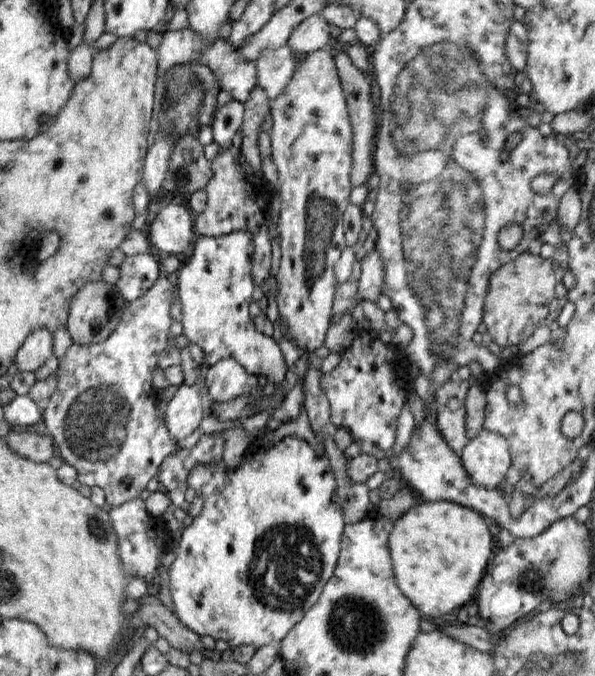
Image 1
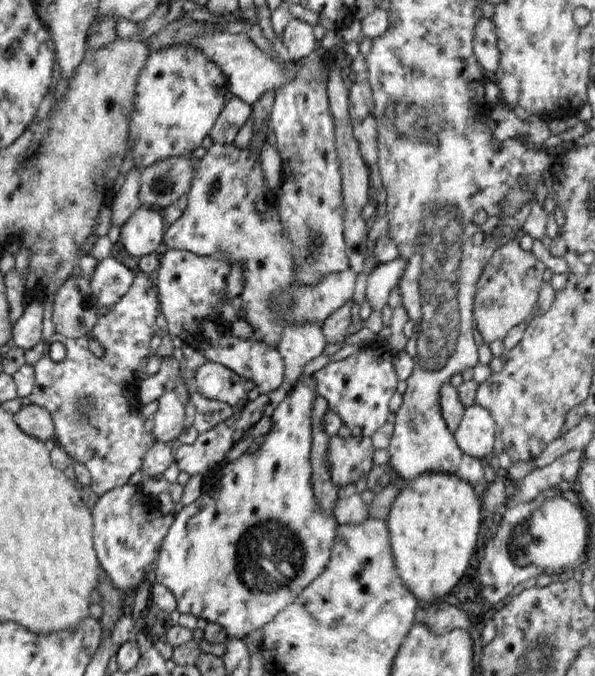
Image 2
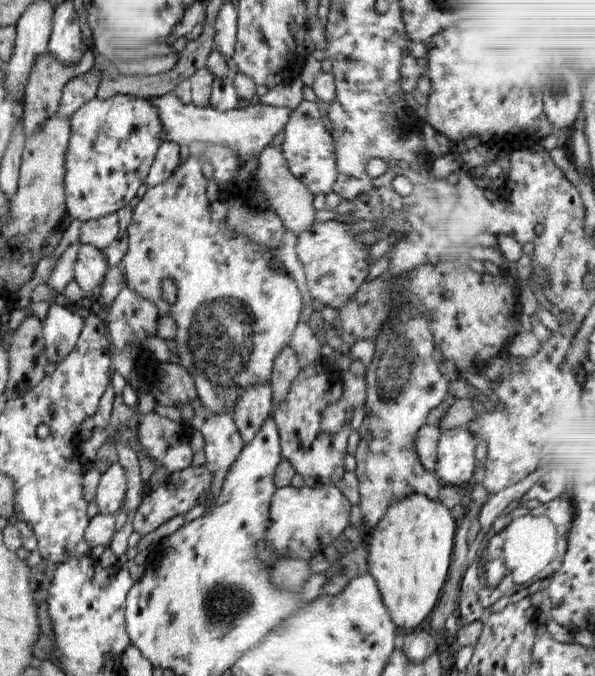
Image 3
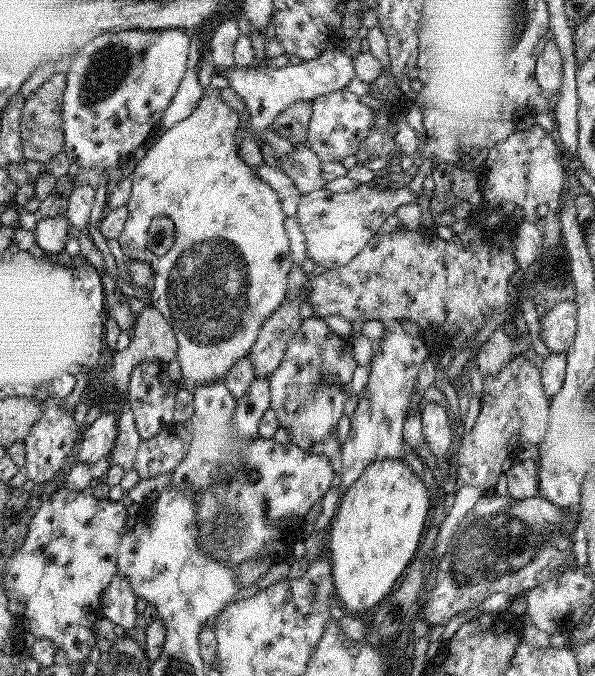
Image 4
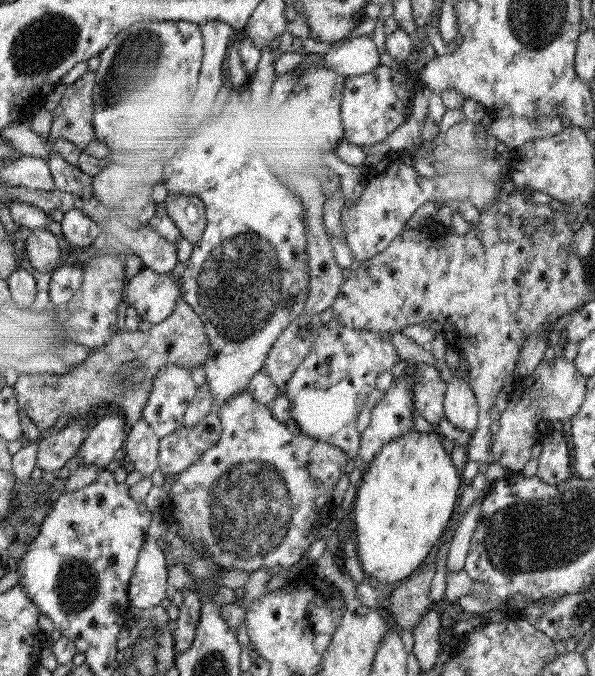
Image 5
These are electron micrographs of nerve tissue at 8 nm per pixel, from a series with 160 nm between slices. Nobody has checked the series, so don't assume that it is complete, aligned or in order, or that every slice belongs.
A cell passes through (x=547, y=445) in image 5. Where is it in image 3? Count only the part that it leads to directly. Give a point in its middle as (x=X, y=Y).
(x=551, y=487)

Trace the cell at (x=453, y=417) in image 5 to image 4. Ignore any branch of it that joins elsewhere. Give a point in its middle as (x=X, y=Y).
(x=437, y=428)

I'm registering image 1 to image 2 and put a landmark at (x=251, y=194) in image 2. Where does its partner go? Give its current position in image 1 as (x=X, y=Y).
(x=251, y=183)

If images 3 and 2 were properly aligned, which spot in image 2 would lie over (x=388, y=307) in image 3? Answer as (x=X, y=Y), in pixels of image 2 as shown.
(x=424, y=297)

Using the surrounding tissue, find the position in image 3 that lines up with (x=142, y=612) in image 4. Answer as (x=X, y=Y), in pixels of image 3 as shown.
(x=156, y=671)

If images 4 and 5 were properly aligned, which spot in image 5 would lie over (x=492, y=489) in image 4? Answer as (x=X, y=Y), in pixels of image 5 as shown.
(x=525, y=475)

